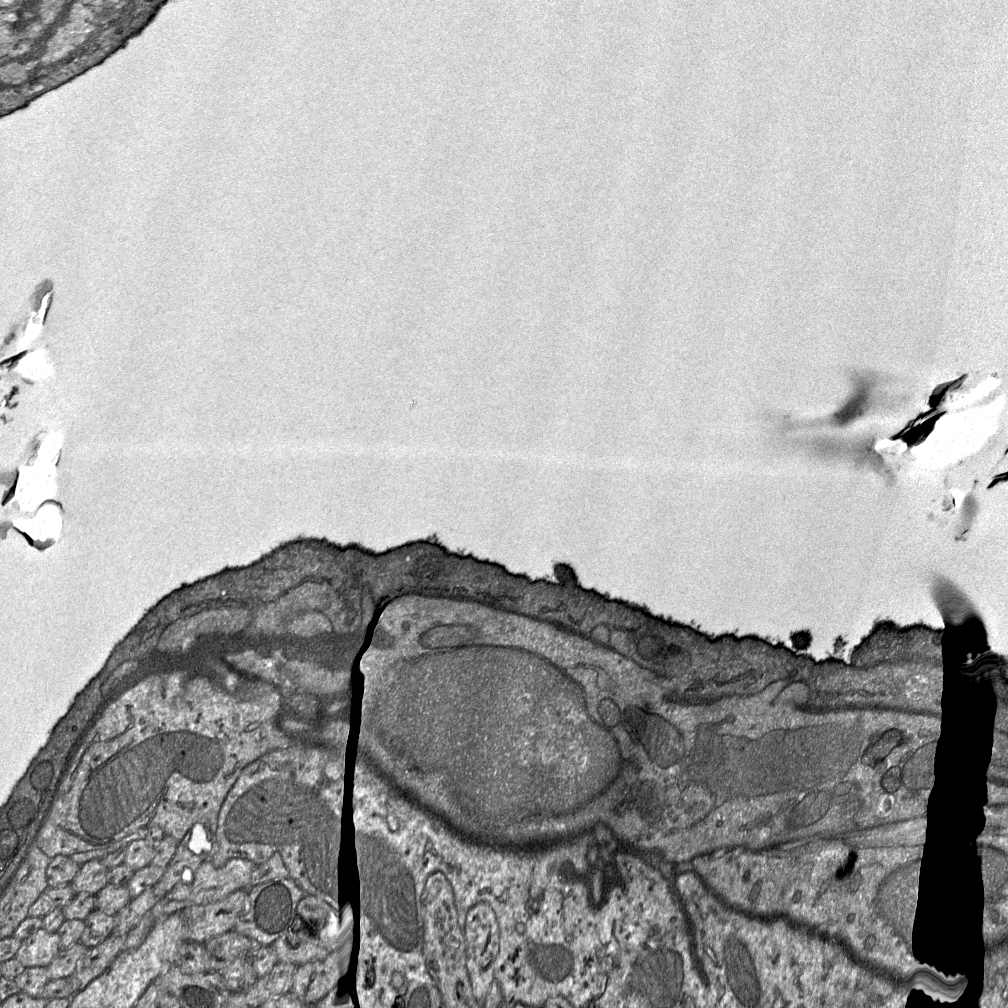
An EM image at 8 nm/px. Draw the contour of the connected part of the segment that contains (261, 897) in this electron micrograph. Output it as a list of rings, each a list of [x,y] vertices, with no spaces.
[[[290,877],[253,886],[247,890],[247,904],[233,930],[251,939],[255,945],[271,945],[285,933],[296,915],[298,902],[304,896],[304,891]]]

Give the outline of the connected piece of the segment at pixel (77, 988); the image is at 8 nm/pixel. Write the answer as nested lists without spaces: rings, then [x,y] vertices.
[[[112,934],[88,950],[70,977],[74,994],[82,991],[90,982],[108,969],[114,959],[125,950],[125,941],[125,936]]]

